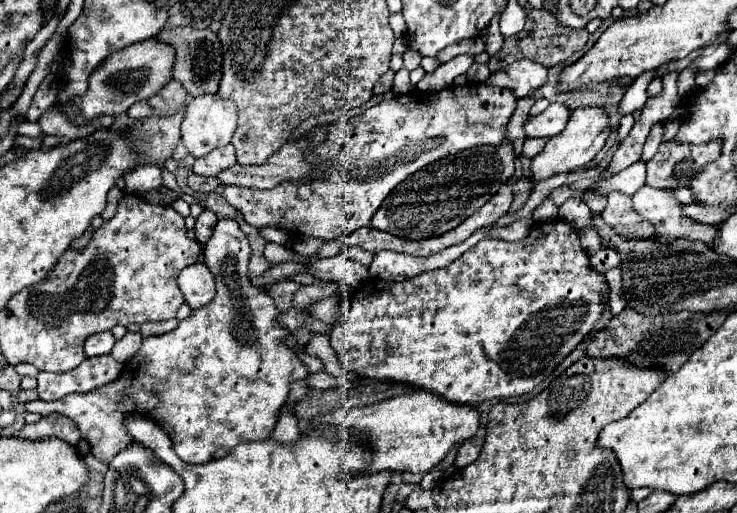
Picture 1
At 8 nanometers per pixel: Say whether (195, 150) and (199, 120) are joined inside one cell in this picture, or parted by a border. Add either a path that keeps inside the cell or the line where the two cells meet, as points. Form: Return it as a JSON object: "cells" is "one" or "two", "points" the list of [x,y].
{"cells":"one","points":[[197,135]]}

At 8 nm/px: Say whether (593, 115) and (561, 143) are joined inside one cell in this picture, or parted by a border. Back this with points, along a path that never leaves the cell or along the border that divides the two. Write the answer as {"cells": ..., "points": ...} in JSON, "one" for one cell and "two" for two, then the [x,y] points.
{"cells":"one","points":[[575,129]]}

